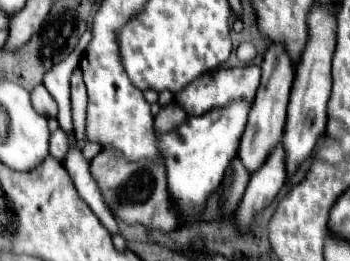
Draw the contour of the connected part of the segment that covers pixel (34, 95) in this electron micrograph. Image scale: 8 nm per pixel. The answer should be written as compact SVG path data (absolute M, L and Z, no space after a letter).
M37 86L33 92L31 92L31 106L35 108L35 112L47 116L47 118L55 118L57 116L57 106L55 106L55 100L47 94L45 86Z

